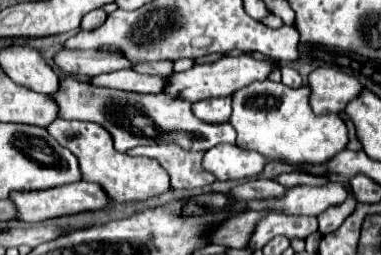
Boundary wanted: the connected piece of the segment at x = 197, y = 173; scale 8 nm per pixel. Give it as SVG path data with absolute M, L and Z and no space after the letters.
M141 145L127 151L129 155L147 155L169 173L173 189L191 189L191 185L211 185L215 175L205 171L201 161L205 151L189 151L179 145Z

